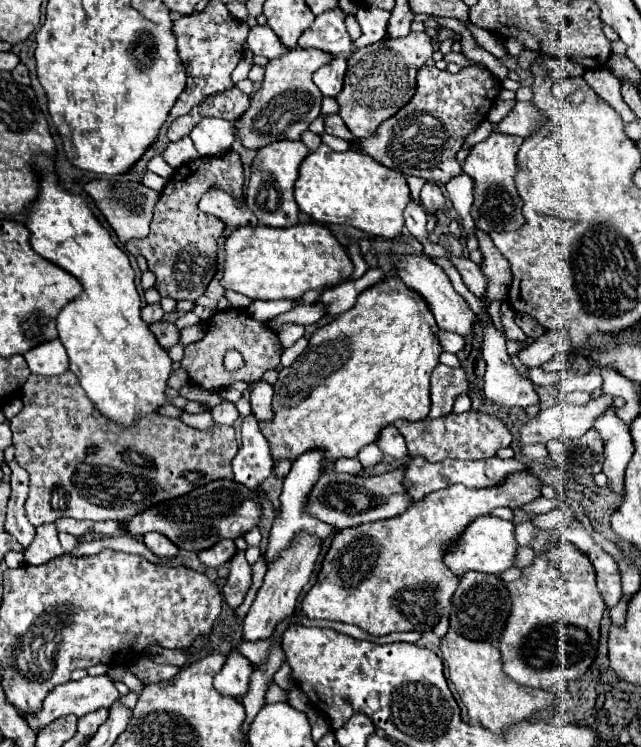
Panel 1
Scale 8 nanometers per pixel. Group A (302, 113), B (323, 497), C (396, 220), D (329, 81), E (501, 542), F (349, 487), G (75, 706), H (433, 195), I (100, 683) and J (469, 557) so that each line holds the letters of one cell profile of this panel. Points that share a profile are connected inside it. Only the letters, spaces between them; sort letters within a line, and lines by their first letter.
A
B F
C
D
E J
G I
H

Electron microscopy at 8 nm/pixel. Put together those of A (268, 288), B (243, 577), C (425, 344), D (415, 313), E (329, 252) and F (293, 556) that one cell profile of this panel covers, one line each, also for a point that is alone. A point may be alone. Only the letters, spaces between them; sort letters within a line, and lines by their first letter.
A E
B
C D
F

